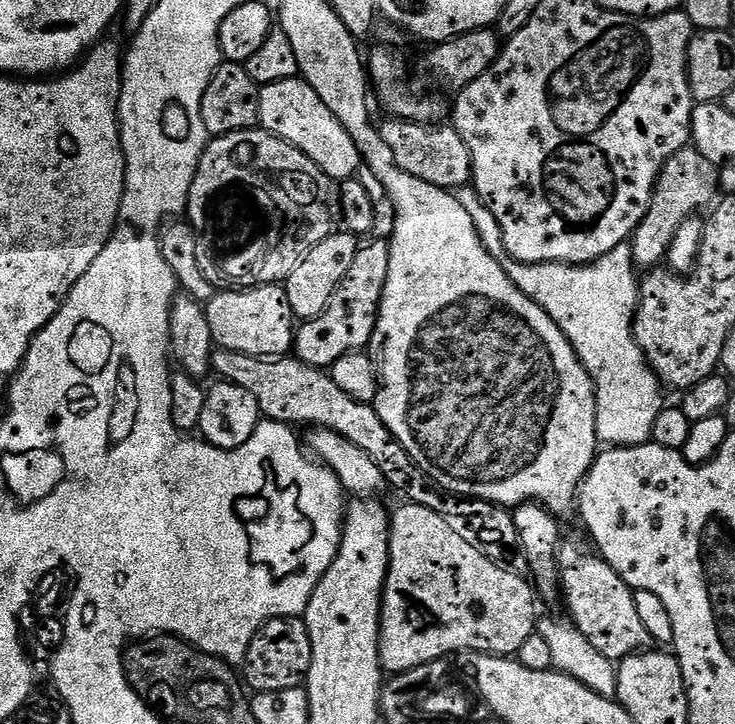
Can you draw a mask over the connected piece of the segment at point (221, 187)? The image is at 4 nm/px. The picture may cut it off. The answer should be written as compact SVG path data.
M259 127L247 128L244 132L231 132L225 136L209 139L208 147L205 148L198 170L194 174L194 182L190 186L186 209L186 220L192 226L194 251L198 258L198 266L202 266L202 274L206 274L206 278L218 290L261 288L263 284L280 284L287 280L288 275L300 265L302 258L306 258L306 254L310 254L310 250L314 250L314 246L318 246L318 242L322 242L327 236L332 235L334 231L334 225L332 225L332 220L334 224L334 212L333 209L332 212L328 209L328 203L331 200L333 203L334 181L318 166L314 166L314 162L310 162L310 158L306 158L306 154L302 154L302 150L290 146L290 142L263 131Z

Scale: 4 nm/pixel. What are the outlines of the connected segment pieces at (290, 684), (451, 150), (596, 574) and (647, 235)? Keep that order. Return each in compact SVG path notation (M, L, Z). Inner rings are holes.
M279 616L265 622L258 634L254 634L242 665L242 680L253 693L299 688L307 681L311 661L310 634L303 619L299 616Z
M388 118L385 124L379 125L379 129L386 146L390 146L390 151L394 154L394 162L398 162L398 166L406 170L406 174L414 174L414 178L422 178L422 182L430 182L449 190L459 190L471 185L474 158L466 142L455 127L435 128L434 125L432 122Z
M565 543L560 549L560 587L562 601L568 607L571 623L582 635L610 661L619 662L636 652L643 652L650 641L646 625L634 607L636 592L610 565L599 559L595 551L575 548Z
M695 146L681 150L676 156L670 157L660 172L660 183L656 185L656 195L652 198L652 205L648 207L646 218L635 230L630 241L632 258L644 270L652 270L656 264L665 259L671 246L671 239L675 231L690 216L697 215L703 204L713 203L712 195L718 192L718 168L711 164Z

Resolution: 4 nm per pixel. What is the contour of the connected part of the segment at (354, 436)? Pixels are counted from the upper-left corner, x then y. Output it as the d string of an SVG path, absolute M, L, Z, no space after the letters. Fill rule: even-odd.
M220 348L213 351L212 372L221 381L228 381L251 393L258 402L261 417L289 426L308 424L307 426L312 428L334 430L334 434L350 438L354 446L366 450L366 454L374 458L374 466L382 470L385 485L389 489L397 488L398 491L405 492L408 495L405 497L411 503L426 506L426 510L434 510L434 514L446 518L450 526L458 530L458 535L466 538L466 542L470 542L470 546L474 546L474 550L478 550L486 558L508 566L513 563L512 555L515 552L517 555L521 551L520 539L509 509L492 504L489 500L453 496L452 493L437 488L412 461L410 454L406 454L402 442L398 442L398 438L394 438L394 434L386 430L382 418L378 418L375 407L354 402L354 398L350 398L350 394L345 394L325 369L315 368L295 358L247 356L234 350Z

